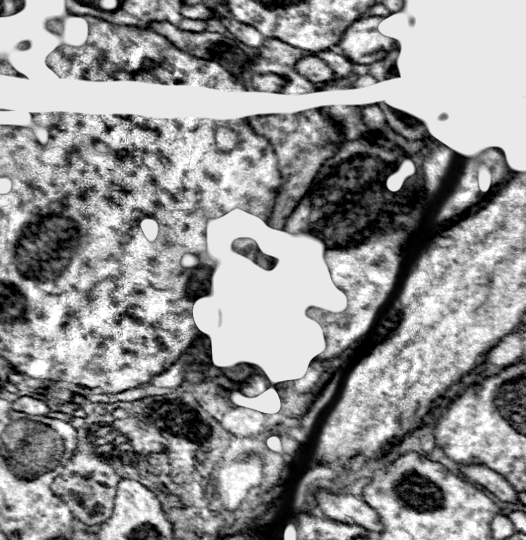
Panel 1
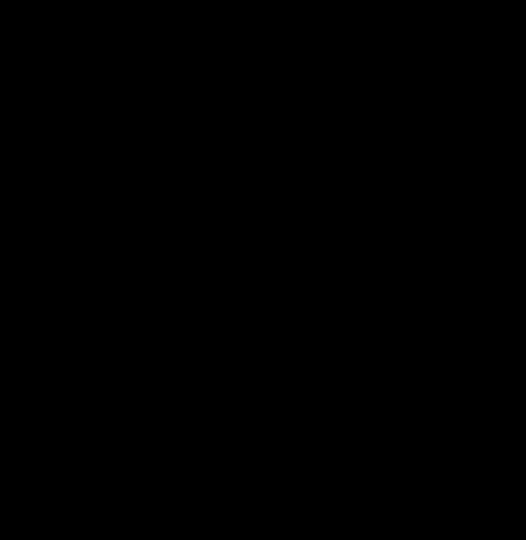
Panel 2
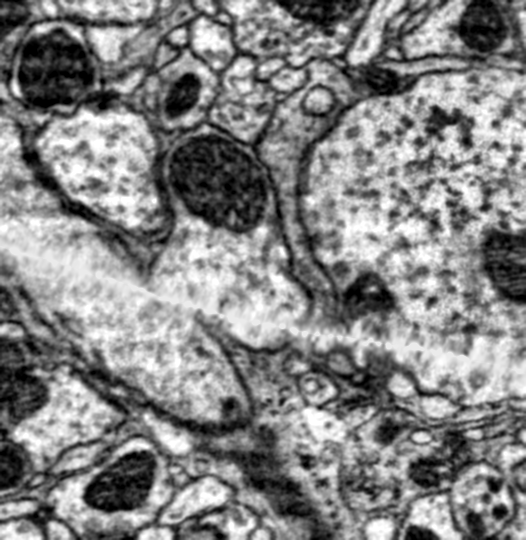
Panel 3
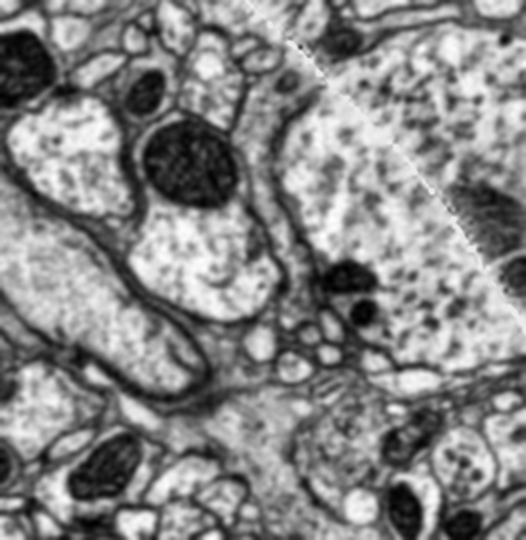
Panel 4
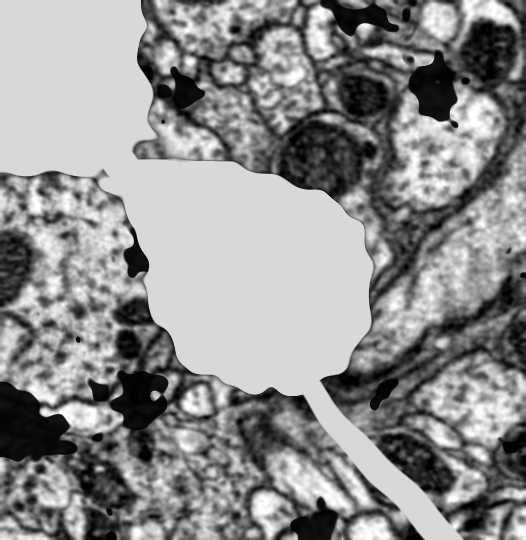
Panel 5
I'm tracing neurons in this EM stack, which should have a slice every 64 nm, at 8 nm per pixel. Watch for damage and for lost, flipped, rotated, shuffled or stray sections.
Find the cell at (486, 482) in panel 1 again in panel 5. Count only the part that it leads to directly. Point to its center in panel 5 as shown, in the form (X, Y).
(443, 436)

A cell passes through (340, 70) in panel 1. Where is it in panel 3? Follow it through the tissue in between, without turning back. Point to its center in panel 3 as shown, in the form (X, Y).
(267, 69)

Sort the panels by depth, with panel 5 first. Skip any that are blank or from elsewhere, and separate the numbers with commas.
5, 4, 3, 1

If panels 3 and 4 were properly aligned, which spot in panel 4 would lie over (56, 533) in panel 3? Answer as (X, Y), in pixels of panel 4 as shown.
(40, 528)

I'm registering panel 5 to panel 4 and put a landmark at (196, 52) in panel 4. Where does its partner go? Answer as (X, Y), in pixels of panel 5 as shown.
(298, 58)

